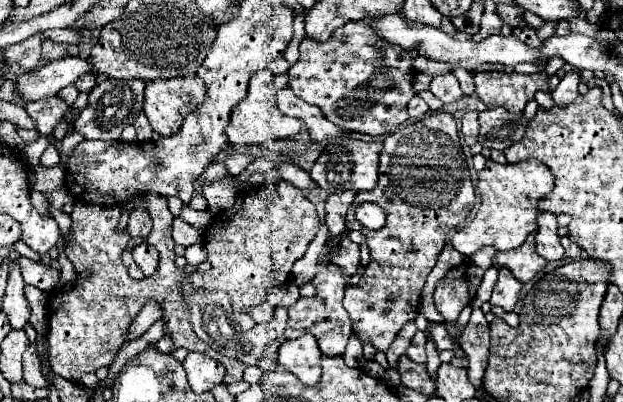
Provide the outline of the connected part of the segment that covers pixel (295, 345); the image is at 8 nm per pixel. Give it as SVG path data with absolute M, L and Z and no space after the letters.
M309 334L297 340L285 340L279 348L279 364L307 386L317 384L321 378L321 356L315 336Z

